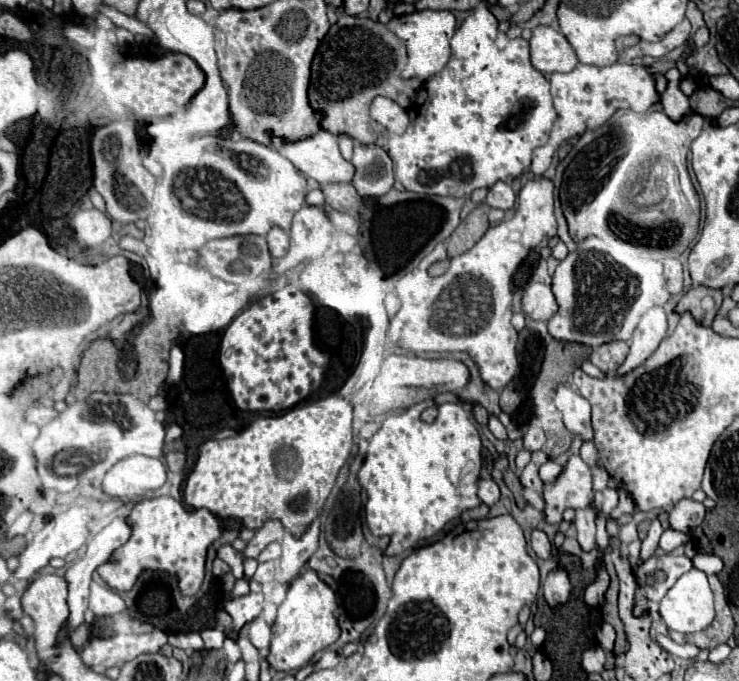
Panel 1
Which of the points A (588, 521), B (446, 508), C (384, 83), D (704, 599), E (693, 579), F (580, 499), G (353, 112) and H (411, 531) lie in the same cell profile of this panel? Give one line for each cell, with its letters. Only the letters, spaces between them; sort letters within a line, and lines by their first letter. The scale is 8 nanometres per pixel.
A
B H
C G
D E
F

